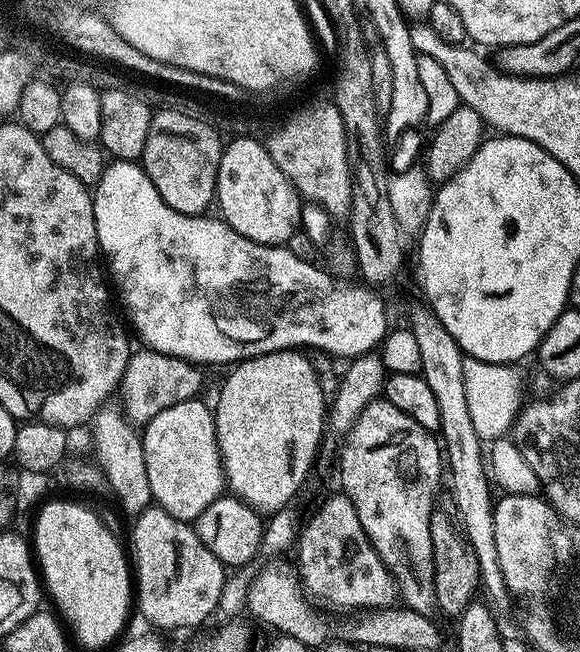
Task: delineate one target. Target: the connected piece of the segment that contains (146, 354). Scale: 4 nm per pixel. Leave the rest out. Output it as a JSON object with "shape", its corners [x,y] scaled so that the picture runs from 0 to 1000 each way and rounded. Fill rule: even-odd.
{"shape":[[[253,531],[243,535],[243,540],[241,535],[229,538],[228,548],[221,551],[203,597],[203,609],[207,607],[209,617],[214,618],[212,630],[219,643],[234,653],[257,650],[266,635],[279,635],[279,629],[307,617],[333,612],[345,595],[347,566],[340,560],[305,546],[267,540]]]}

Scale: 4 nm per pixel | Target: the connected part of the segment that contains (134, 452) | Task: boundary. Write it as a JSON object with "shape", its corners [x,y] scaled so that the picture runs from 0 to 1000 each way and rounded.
{"shape":[[[174,629],[166,633],[166,687],[172,692],[169,710],[186,735],[191,759],[200,759],[207,779],[222,794],[233,794],[264,778],[259,733],[252,727],[252,702],[248,701],[248,676],[236,658],[205,630]]]}

